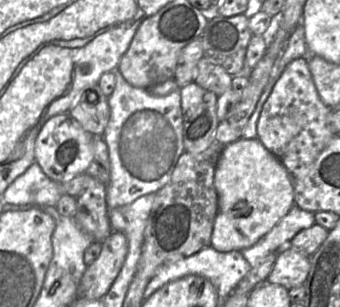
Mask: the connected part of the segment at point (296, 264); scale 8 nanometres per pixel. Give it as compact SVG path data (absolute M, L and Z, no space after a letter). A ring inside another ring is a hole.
M286 245L281 249L266 282L291 289L304 284L310 270L310 256Z

